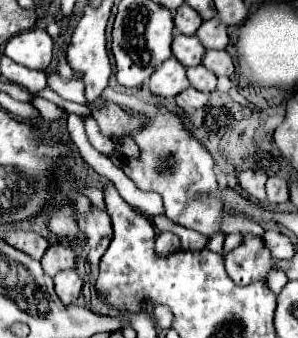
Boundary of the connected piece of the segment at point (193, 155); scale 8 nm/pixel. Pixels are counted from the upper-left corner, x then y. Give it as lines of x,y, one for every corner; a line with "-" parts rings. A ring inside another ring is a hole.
125,104
121,108
129,114
141,120
141,128
131,136
135,144
139,146
139,160
127,158
123,164
123,172
127,178
135,182
137,188
141,190
151,190
157,192
163,198
163,208
165,216
169,220
177,220
175,224
185,226
189,230
195,230
199,234
213,234
223,230
225,234
229,232
241,232
241,234
251,234
263,240
265,228
241,214
225,214
223,204
217,196
217,180
213,174
213,158
211,154
193,138
193,134
185,128
183,120
169,112
163,106
157,106
155,114
145,114
139,110
133,110
-
207,192
209,198
205,200
195,200
195,194

